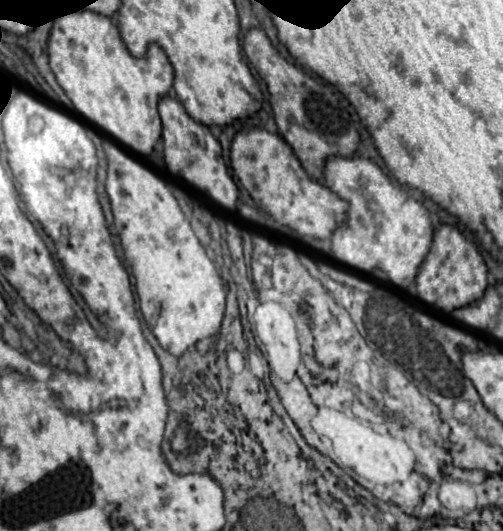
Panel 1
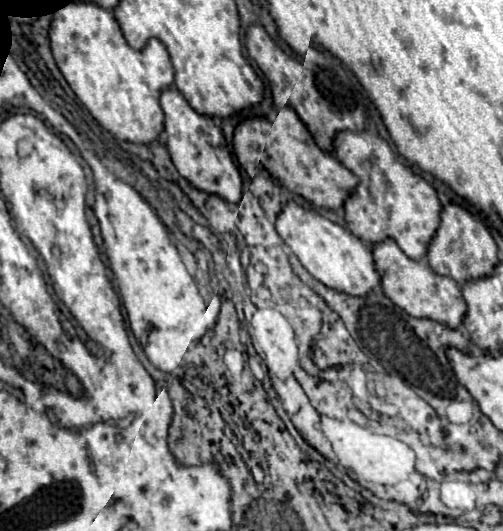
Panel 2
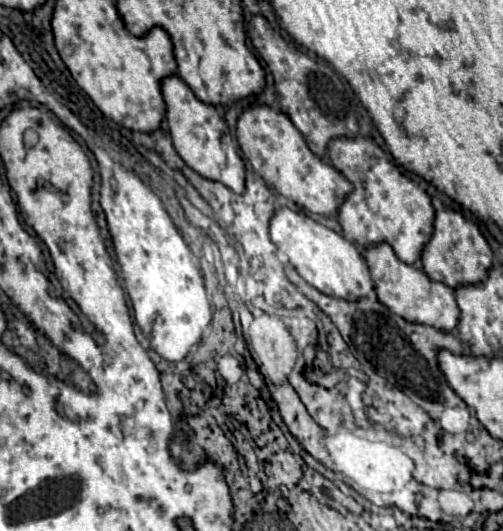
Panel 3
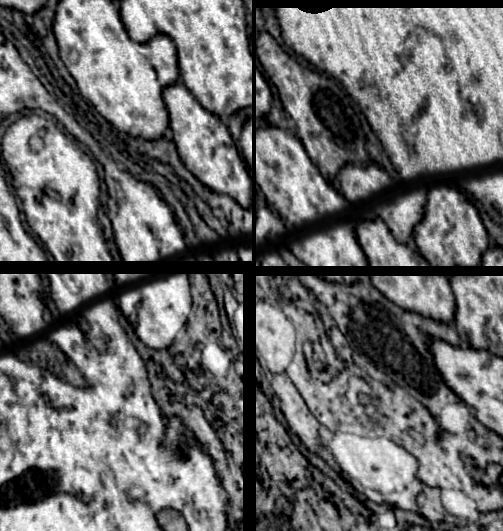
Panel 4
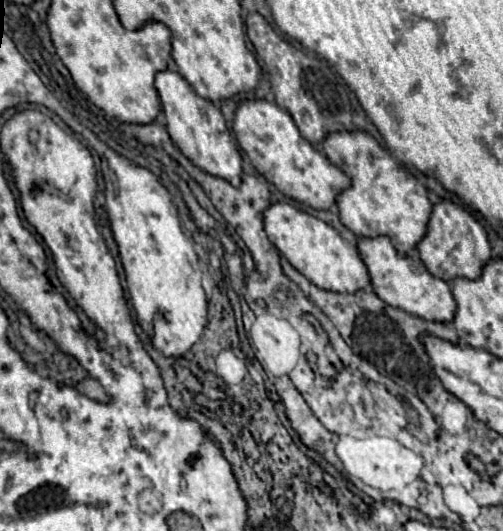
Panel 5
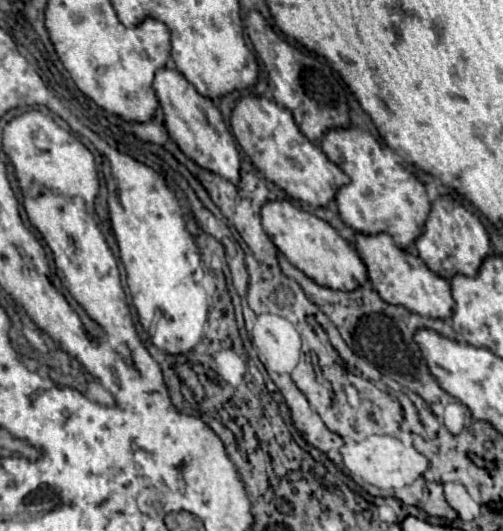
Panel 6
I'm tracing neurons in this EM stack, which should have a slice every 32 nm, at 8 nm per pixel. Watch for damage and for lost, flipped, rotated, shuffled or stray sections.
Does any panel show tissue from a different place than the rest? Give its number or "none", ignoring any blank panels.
none

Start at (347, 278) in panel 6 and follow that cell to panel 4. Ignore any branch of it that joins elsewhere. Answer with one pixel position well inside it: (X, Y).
(327, 244)

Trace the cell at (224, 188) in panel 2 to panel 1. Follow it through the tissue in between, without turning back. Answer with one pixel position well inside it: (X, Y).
(192, 156)

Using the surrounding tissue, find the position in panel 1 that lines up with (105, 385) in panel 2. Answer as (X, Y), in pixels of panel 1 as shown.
(114, 368)

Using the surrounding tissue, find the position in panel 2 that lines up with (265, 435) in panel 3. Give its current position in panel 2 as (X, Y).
(269, 426)

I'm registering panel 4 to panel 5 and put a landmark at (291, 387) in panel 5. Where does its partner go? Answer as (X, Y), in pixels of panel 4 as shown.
(289, 381)

